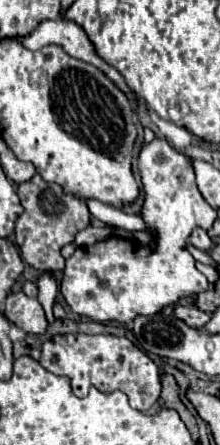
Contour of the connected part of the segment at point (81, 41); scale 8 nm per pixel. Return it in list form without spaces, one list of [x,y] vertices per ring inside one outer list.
[[[59,17],[59,19],[53,19],[53,21],[43,21],[31,35],[27,37],[21,37],[19,39],[25,47],[29,49],[41,49],[45,45],[59,45],[63,47],[71,57],[75,59],[81,59],[85,63],[91,63],[95,65],[97,69],[101,69],[121,91],[129,93],[131,95],[131,89],[125,85],[125,79],[121,77],[121,73],[117,69],[113,69],[111,65],[107,65],[95,51],[93,43],[89,41],[89,37],[85,35],[85,31],[73,23],[71,19],[65,19],[65,17]]]

